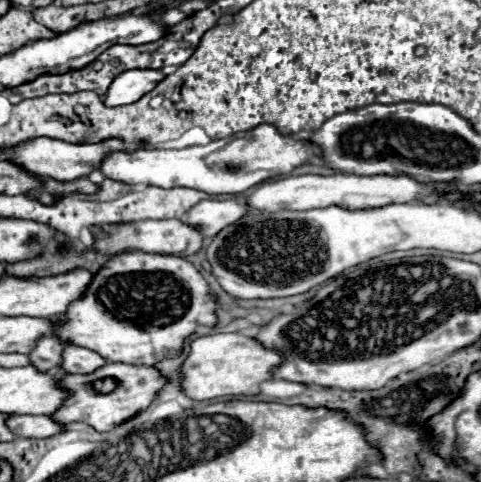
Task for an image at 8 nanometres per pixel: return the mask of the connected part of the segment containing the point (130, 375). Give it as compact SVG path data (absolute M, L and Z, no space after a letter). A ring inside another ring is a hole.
M106 363L102 369L96 369L94 373L66 377L66 389L74 389L74 397L70 397L70 401L66 401L66 405L62 405L62 409L58 409L58 413L54 413L54 419L62 421L62 423L82 421L82 423L94 427L96 431L112 431L116 425L132 419L140 411L146 411L166 383L168 383L168 377L162 375L156 367ZM104 379L114 381L114 389L110 393L106 393L106 389L102 389Z

